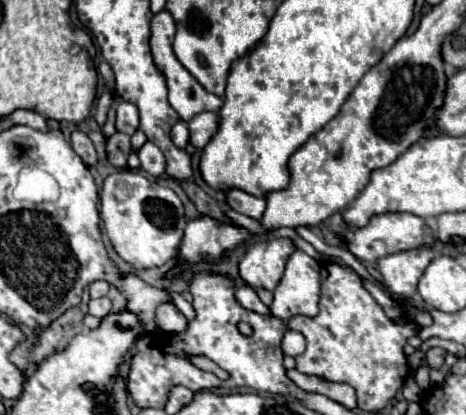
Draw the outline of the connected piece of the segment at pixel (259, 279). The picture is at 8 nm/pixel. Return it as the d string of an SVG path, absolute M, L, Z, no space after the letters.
M268 239L256 241L240 261L240 277L250 287L274 289L284 273L286 259L294 253L290 239Z

